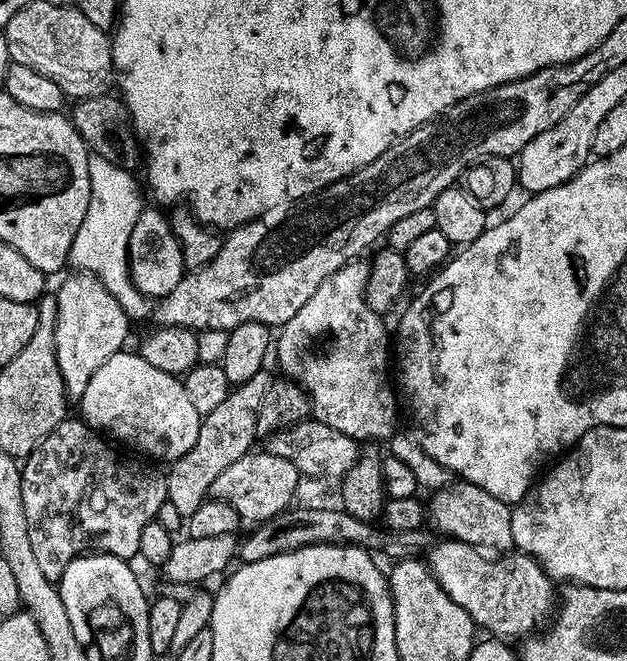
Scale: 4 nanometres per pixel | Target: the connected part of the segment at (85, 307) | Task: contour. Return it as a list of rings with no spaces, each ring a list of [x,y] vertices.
[[[72,274],[68,281],[54,292],[58,306],[56,319],[56,353],[58,368],[62,374],[64,388],[69,397],[79,398],[86,394],[94,370],[106,362],[115,352],[125,347],[124,339],[128,336],[130,321],[124,307],[106,290],[106,286],[96,276]]]

